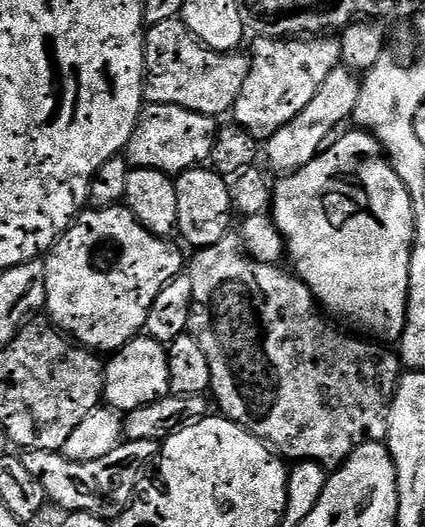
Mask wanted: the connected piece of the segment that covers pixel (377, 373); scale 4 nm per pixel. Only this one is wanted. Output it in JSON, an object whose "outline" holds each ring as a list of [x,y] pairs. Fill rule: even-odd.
{"outline":[[[229,233],[217,241],[217,245],[200,247],[189,259],[189,274],[193,281],[193,301],[191,302],[191,325],[189,333],[205,349],[205,357],[209,357],[209,373],[211,374],[211,390],[213,403],[226,418],[239,423],[246,431],[253,433],[272,451],[284,460],[298,461],[308,459],[328,469],[334,469],[356,451],[363,443],[382,443],[387,438],[387,422],[391,412],[391,402],[401,378],[401,359],[394,350],[366,338],[354,339],[351,335],[342,335],[334,331],[319,316],[320,308],[311,290],[304,285],[290,270],[282,271],[282,266],[273,263],[259,263],[252,259],[243,249],[243,240],[238,234]]]}

